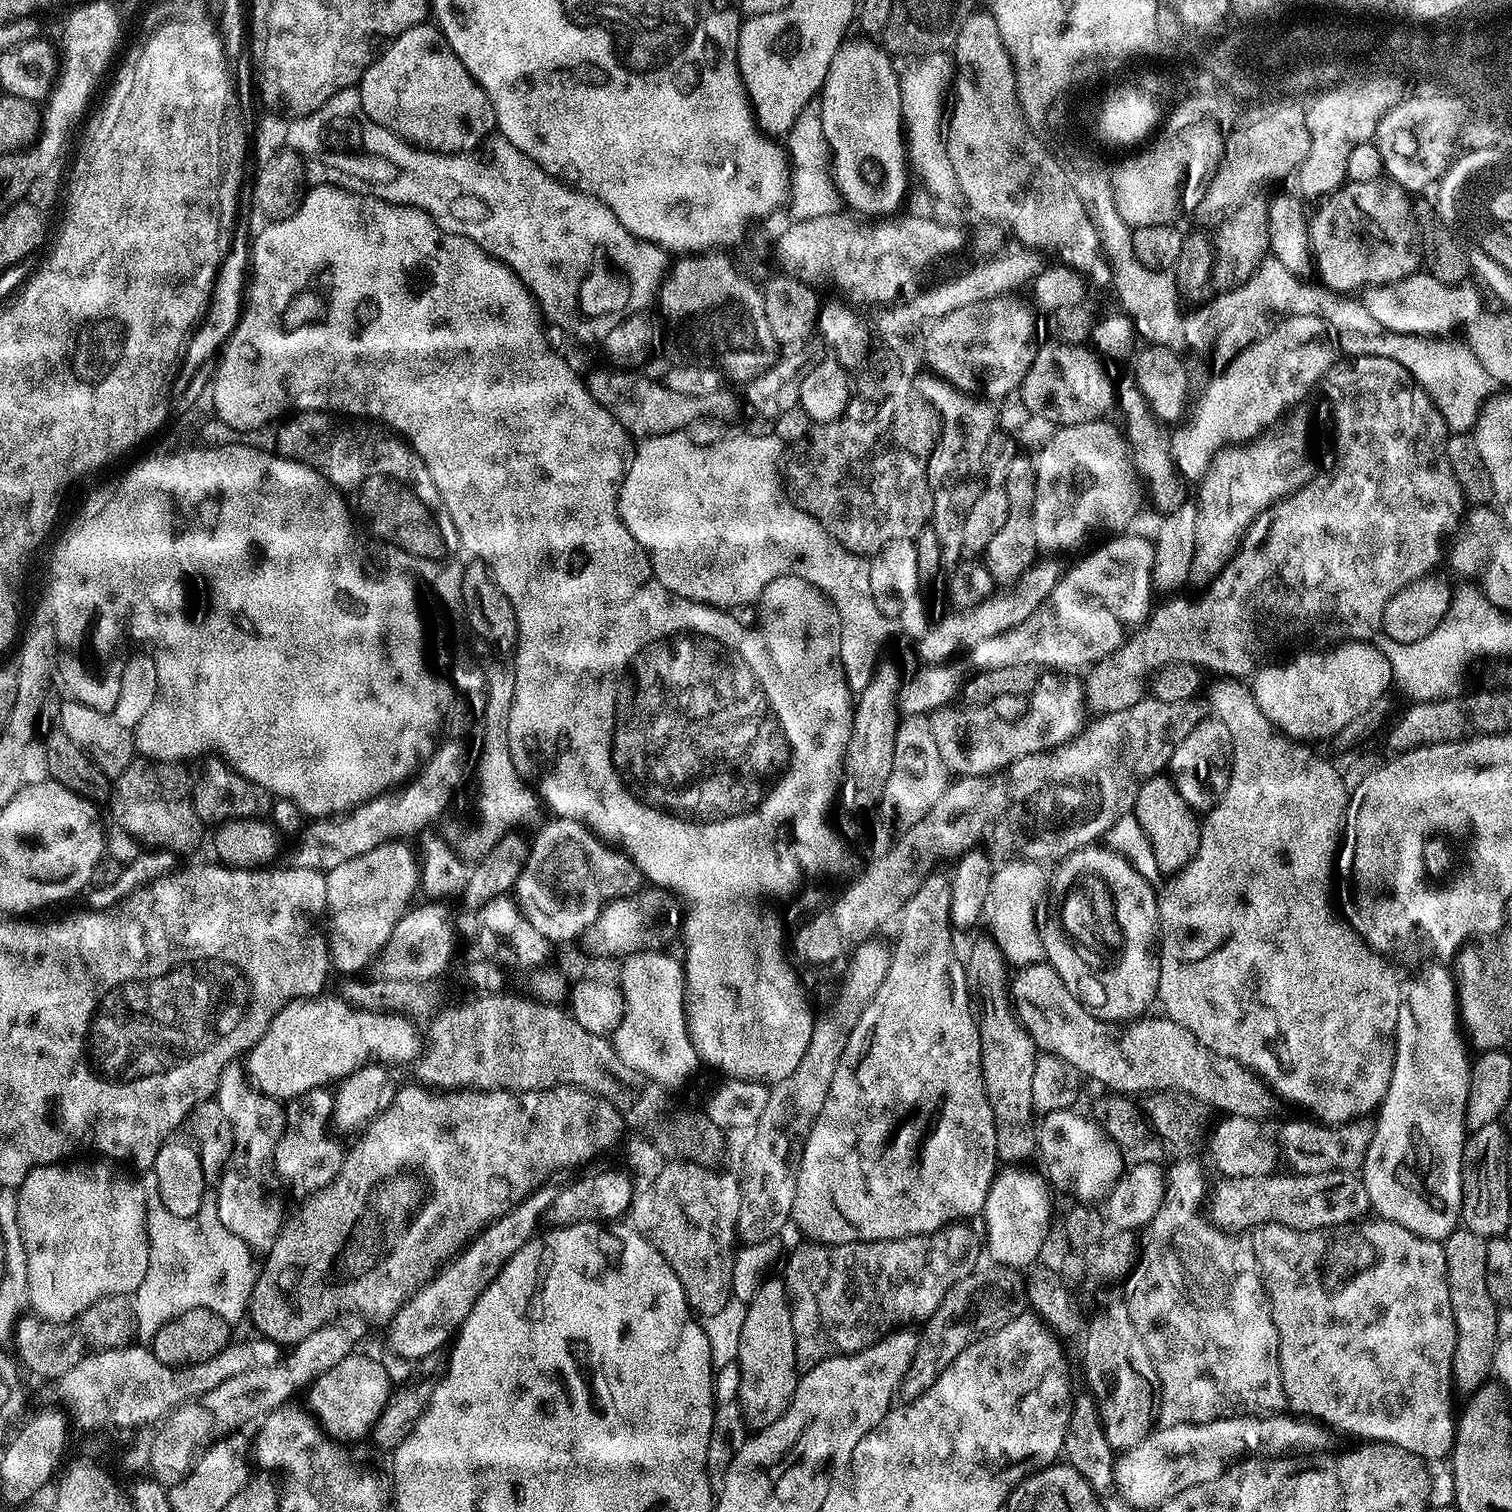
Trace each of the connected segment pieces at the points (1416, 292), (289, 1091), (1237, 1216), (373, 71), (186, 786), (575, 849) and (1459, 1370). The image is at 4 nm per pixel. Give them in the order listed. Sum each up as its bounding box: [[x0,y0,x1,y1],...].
[[1371,271,1481,338],[246,994,422,1102],[1207,1170,1369,1234],[358,22,497,156],[106,758,206,852],[514,818,642,942],[1443,1226,1498,1382]]

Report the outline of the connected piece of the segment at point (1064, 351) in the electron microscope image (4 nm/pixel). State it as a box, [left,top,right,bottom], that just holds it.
[1018,342,1116,425]

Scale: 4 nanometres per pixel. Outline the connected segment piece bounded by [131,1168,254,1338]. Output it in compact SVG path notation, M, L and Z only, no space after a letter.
M151 1168L140 1176L147 1200L148 1265L146 1278L142 1278L131 1301L135 1335L150 1338L166 1321L195 1308L205 1308L226 1321L235 1322L250 1308L254 1283L252 1249L222 1226L215 1203L202 1203L192 1217L169 1215L160 1196L158 1180L152 1180L153 1174Z

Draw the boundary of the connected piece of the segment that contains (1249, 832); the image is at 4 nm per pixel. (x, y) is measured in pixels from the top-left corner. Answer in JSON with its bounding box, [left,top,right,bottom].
[1156,682,1402,1125]

